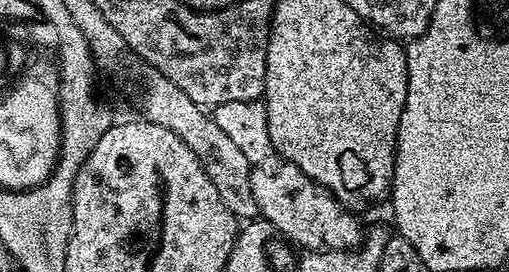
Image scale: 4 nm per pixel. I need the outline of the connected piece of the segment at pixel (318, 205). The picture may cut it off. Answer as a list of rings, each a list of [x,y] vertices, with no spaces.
[[[270,155],[250,168],[249,186],[258,214],[268,220],[278,234],[282,233],[286,242],[302,245],[305,251],[354,250],[360,246],[363,225],[357,222],[358,214],[335,200],[322,185],[315,184],[295,163]]]

